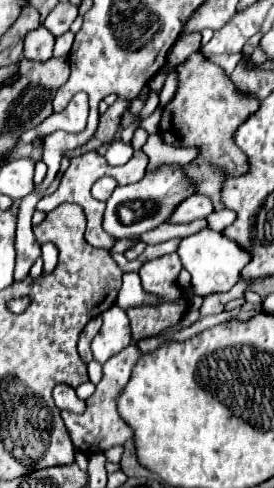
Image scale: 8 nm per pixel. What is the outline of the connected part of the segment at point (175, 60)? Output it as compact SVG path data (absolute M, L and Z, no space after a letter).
M187 32L183 34L172 46L167 56L168 62L176 68L188 59L188 57L198 52L201 47L201 32Z

